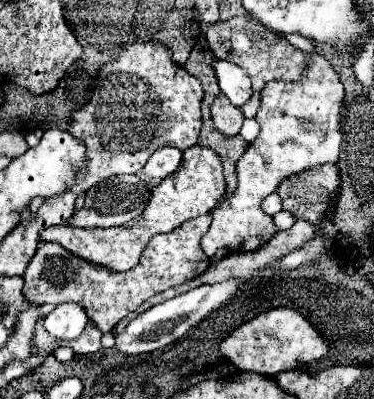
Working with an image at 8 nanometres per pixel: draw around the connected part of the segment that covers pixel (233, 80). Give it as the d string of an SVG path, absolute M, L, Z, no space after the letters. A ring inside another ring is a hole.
M216 60L212 66L216 70L220 90L230 98L230 102L236 108L242 108L254 94L252 86L250 86L250 76L246 76L246 72L232 62Z

